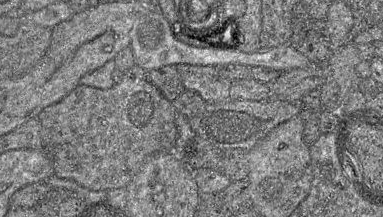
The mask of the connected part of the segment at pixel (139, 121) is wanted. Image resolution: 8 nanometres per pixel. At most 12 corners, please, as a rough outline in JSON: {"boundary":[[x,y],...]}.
{"boundary":[[134,65],[37,118],[54,174],[126,188],[175,151],[177,114]]}

